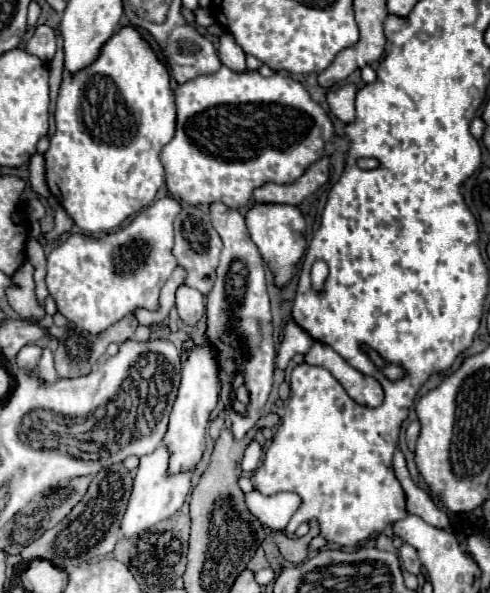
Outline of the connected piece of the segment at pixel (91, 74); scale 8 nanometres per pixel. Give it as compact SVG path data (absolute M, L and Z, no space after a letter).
M133 27L119 29L101 49L99 59L77 75L63 73L55 109L57 131L45 153L47 185L75 225L87 235L109 233L127 217L153 203L165 181L159 151L175 133L175 101L165 65Z

